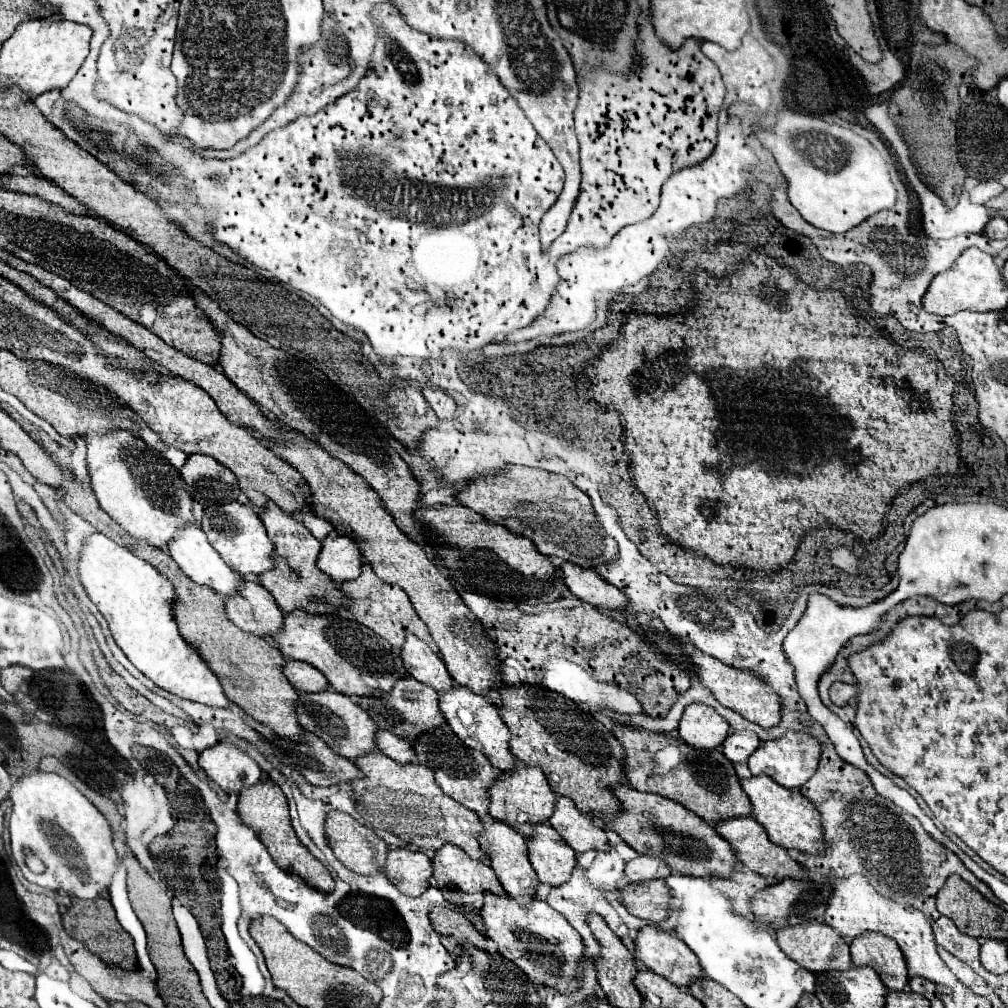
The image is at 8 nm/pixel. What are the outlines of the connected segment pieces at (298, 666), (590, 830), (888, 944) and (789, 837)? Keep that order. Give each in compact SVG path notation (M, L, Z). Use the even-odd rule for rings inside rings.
M290 660L284 666L284 674L288 682L300 692L324 692L330 688L326 676L320 670L316 670L310 664L298 662L298 660Z
M570 798L556 800L556 810L548 822L554 830L558 830L558 834L572 846L576 854L582 854L586 850L610 850L606 832L582 812L578 812Z
M862 934L850 944L852 964L874 968L888 990L908 988L908 968L894 940L882 934Z
M764 774L740 780L740 784L748 794L748 798L752 800L756 822L764 826L772 842L776 842L782 848L792 848L808 854L822 854L826 850L820 814L816 806L800 794L800 790L786 790L784 786L778 786L772 778L766 778Z

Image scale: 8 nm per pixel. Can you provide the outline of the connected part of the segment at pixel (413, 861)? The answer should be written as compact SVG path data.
M408 848L390 850L384 874L394 882L394 886L398 886L398 890L402 890L402 894L420 896L430 888L432 858Z

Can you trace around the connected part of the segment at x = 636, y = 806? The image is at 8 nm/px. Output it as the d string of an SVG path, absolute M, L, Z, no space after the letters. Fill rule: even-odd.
M616 786L614 794L622 802L624 810L604 822L636 852L664 860L674 874L696 878L732 878L738 862L736 852L708 822L664 796L646 794L632 786Z

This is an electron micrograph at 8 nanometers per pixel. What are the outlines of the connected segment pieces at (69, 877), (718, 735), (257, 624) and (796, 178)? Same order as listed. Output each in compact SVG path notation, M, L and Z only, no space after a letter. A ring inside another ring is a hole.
M36 772L14 782L10 800L14 804L10 816L12 854L28 882L48 890L64 890L82 900L96 900L108 892L118 866L112 830L104 814L78 788L58 774ZM24 850L36 854L46 870L40 874L32 872L26 866Z
M690 704L680 720L678 738L698 750L714 750L728 736L728 722L704 704Z
M246 582L242 594L226 598L226 610L238 628L260 638L272 638L284 626L284 612L274 596L256 582Z
M780 110L776 124L768 130L754 128L762 146L774 156L780 172L788 182L788 200L806 222L828 232L848 232L872 214L896 204L896 188L890 182L886 164L878 150L862 136L836 124L828 124L818 116L806 116L792 110Z

